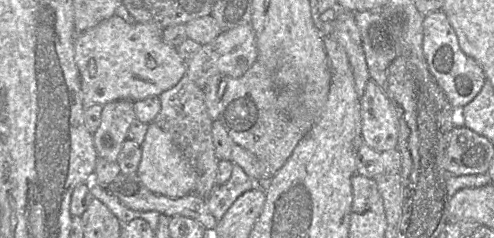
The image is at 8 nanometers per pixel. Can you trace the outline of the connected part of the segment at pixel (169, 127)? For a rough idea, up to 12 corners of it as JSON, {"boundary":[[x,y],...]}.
{"boundary":[[188,75],[163,92],[153,122],[196,168],[194,194],[217,186],[203,89]]}

